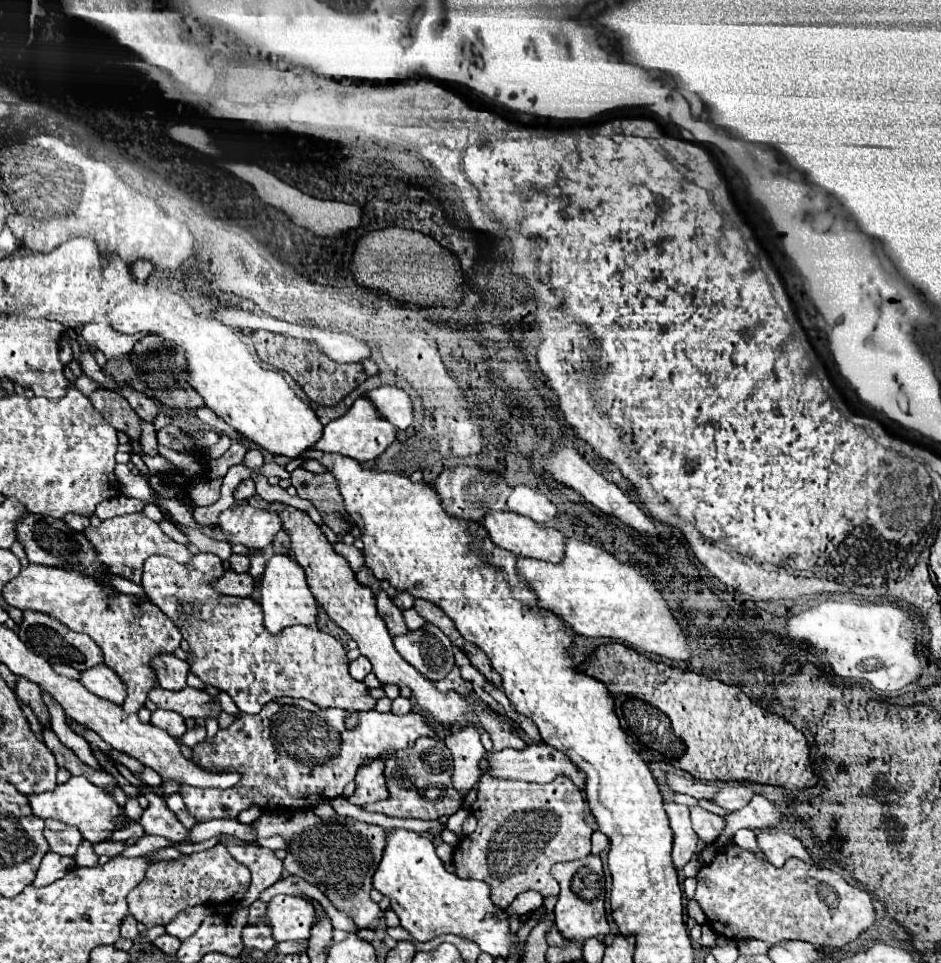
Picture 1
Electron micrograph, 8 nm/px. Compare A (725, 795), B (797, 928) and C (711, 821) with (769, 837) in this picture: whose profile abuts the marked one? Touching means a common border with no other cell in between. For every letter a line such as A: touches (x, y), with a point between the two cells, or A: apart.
A: apart
B: touches (785, 860)
C: apart

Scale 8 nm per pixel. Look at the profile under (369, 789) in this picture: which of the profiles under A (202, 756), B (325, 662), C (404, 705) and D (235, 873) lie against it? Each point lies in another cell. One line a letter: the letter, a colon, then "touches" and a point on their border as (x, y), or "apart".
A: touches (363, 763)
B: apart
C: apart
D: apart

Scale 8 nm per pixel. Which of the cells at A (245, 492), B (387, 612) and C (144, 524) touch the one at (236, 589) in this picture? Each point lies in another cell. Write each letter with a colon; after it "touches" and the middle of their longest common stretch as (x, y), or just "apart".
A: apart
B: apart
C: apart

